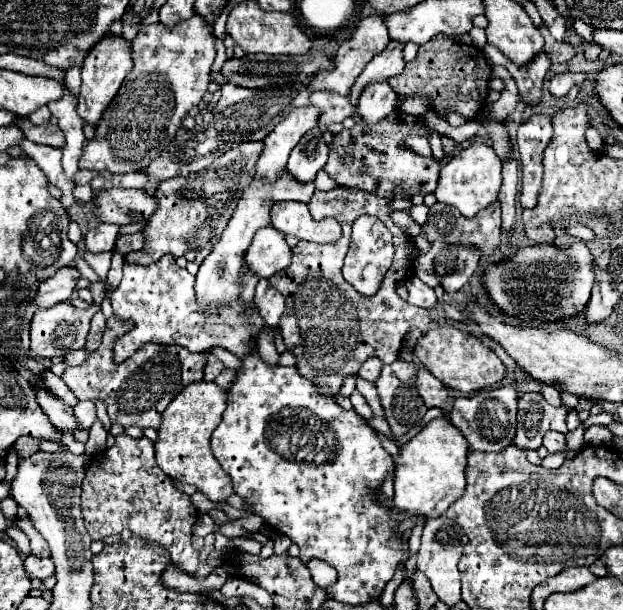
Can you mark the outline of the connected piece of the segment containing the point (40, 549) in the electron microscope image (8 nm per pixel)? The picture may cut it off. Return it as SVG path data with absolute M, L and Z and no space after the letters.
M28 518L24 520L16 520L16 526L24 530L24 534L30 538L30 548L32 548L32 554L38 556L38 558L48 558L50 550L48 550L48 544L44 542L44 538L40 538L40 534L34 530L32 522Z

